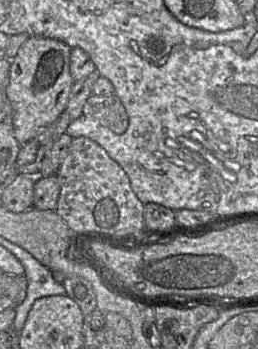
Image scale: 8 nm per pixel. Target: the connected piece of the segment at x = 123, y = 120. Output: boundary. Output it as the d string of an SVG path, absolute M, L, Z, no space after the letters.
M91 94L83 106L82 115L98 120L116 134L124 133L129 124L125 107L115 94L108 96Z

